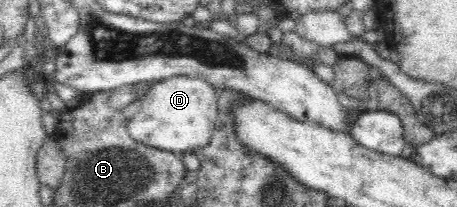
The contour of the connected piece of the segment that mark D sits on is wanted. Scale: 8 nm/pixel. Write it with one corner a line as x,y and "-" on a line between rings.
172,76
147,84
139,97
140,111
129,118
130,136
140,144
174,154
192,152
210,142
218,118
218,90
200,77

